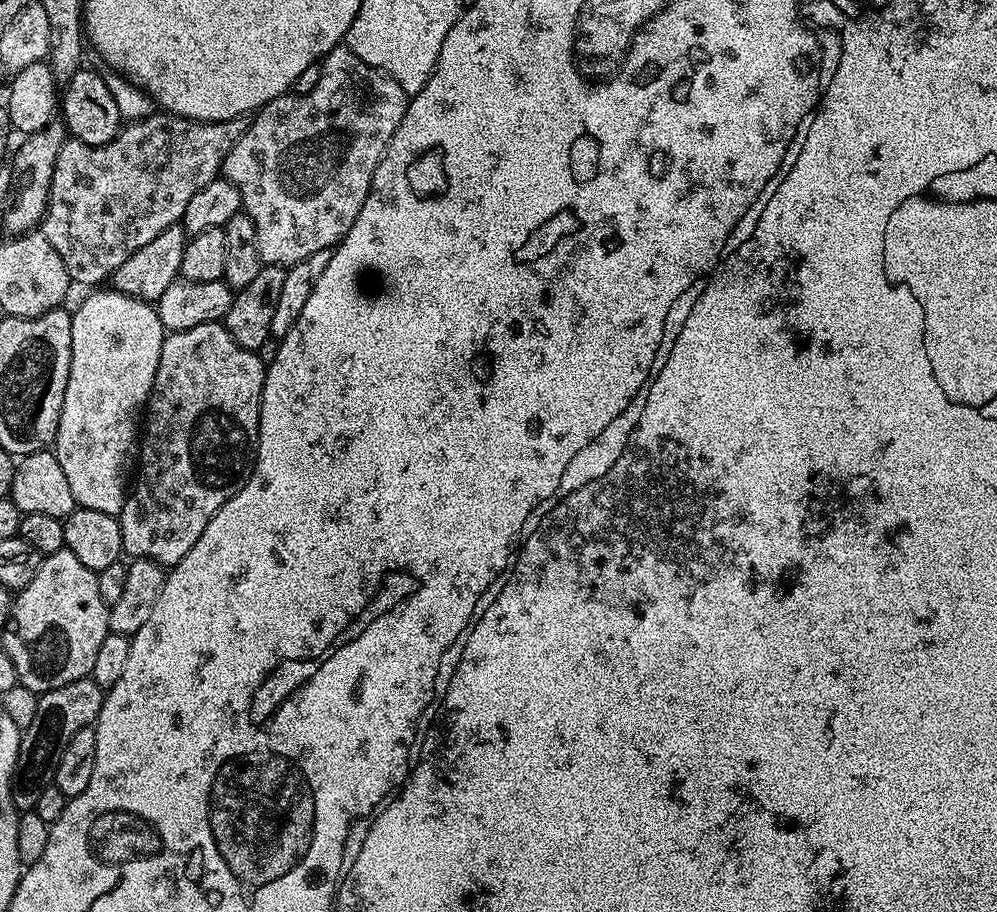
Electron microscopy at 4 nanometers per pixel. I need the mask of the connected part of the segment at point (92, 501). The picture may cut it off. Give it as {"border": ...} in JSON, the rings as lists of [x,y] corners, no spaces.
{"border":[[[104,290],[89,291],[92,293],[72,312],[70,374],[66,382],[54,451],[58,466],[62,466],[63,472],[66,473],[66,482],[70,482],[70,491],[74,493],[77,505],[119,517],[124,497],[130,491],[134,464],[132,468],[131,462],[122,453],[112,452],[112,447],[122,447],[128,432],[134,431],[135,428],[137,431],[137,421],[135,424],[130,417],[124,416],[123,408],[147,405],[166,333],[155,307],[149,301],[139,300],[137,296],[127,296],[115,290],[100,291]]]}

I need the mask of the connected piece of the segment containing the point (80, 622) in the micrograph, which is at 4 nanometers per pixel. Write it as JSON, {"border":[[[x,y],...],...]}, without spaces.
{"border":[[[68,548],[43,557],[38,574],[34,574],[34,578],[30,578],[30,582],[26,582],[26,586],[15,593],[8,624],[2,629],[2,646],[14,662],[14,670],[18,670],[19,683],[39,694],[91,677],[98,646],[102,646],[102,638],[109,634],[109,607],[102,602],[96,573],[90,570],[90,566],[82,566],[82,561],[70,554]]]}

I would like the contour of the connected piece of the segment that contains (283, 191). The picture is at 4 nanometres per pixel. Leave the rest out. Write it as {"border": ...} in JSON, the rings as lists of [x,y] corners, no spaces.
{"border":[[[341,46],[330,50],[324,57],[320,64],[318,86],[314,86],[314,90],[310,90],[310,94],[279,96],[251,117],[242,138],[238,138],[238,142],[232,147],[230,154],[226,154],[222,176],[236,187],[243,211],[247,212],[248,217],[254,222],[258,234],[258,254],[261,265],[291,266],[302,262],[302,258],[310,258],[310,254],[315,254],[318,250],[333,249],[340,243],[340,239],[350,230],[350,226],[354,226],[354,218],[358,218],[358,210],[362,210],[362,206],[366,202],[366,194],[370,190],[374,170],[394,134],[394,130],[398,130],[398,126],[406,114],[409,99],[409,93],[404,92],[402,86],[398,86],[398,82],[394,82],[394,78],[390,78],[385,72],[379,72],[377,68],[372,68],[366,62],[362,62],[362,58],[358,58],[358,54],[354,54],[347,46]]]}

